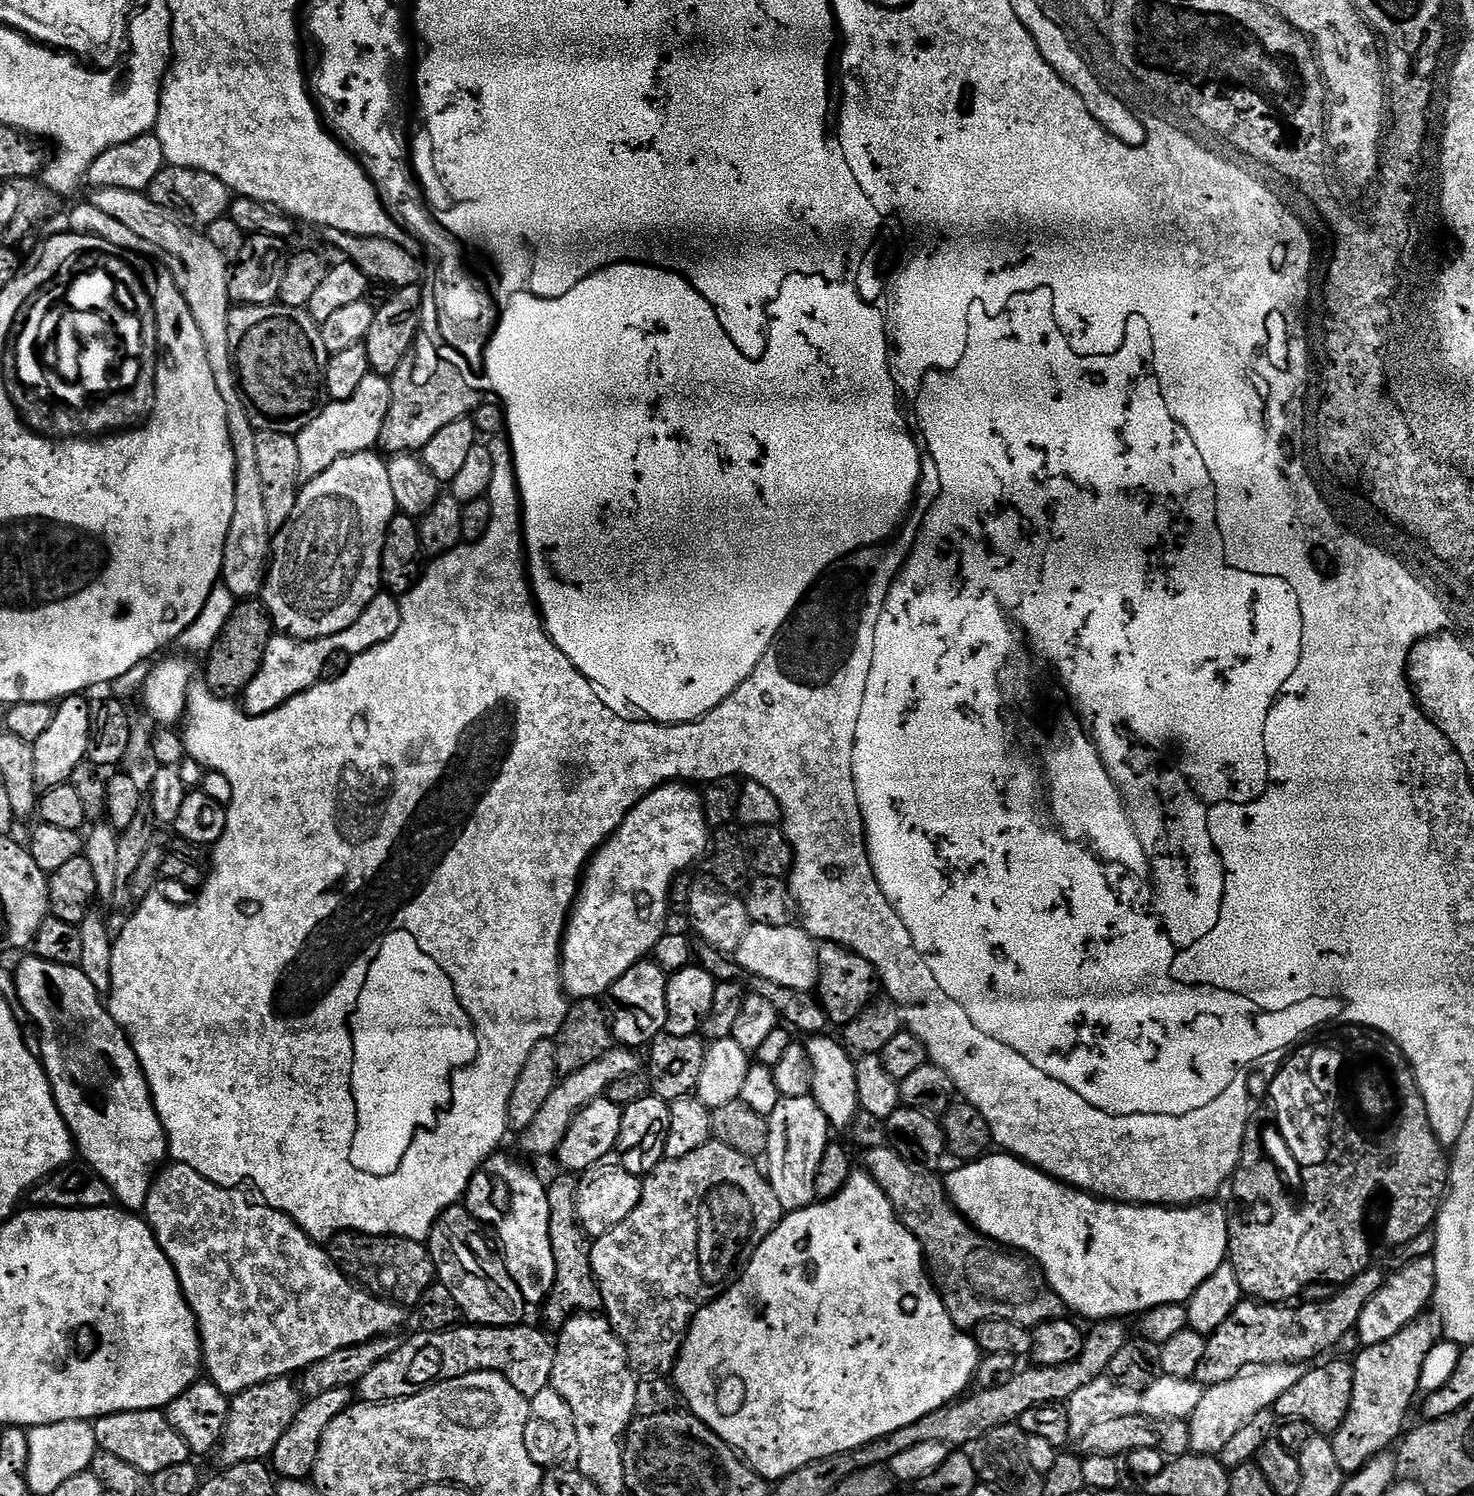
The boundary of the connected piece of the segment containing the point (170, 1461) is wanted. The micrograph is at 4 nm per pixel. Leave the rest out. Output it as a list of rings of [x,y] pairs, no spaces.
[[[151,1408],[137,1412],[115,1412],[109,1416],[99,1417],[95,1421],[96,1446],[99,1451],[118,1454],[130,1466],[138,1466],[151,1477],[158,1470],[166,1470],[166,1466],[187,1464],[190,1460],[188,1443],[170,1426],[167,1415],[163,1411]]]

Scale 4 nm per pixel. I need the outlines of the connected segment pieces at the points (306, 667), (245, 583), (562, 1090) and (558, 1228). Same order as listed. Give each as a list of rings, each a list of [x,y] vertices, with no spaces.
[[[387,590],[377,591],[375,598],[366,606],[366,610],[346,630],[333,636],[323,636],[317,640],[294,640],[283,634],[273,635],[272,641],[266,646],[266,654],[258,674],[246,686],[242,693],[242,707],[250,716],[261,716],[278,706],[282,706],[290,698],[302,694],[308,688],[321,683],[322,666],[330,654],[344,650],[349,656],[361,656],[374,646],[394,638],[398,630],[398,622],[402,622],[400,600]]]
[[[210,364],[210,368],[214,373],[215,385],[218,386],[218,392],[222,395],[223,404],[226,406],[230,442],[236,459],[234,521],[244,524],[261,524],[261,528],[234,526],[226,534],[222,584],[230,590],[230,594],[234,594],[240,600],[250,600],[259,597],[264,591],[274,539],[274,530],[267,524],[266,518],[265,484],[262,482],[262,473],[258,470],[258,446],[256,445],[258,430],[248,417],[248,405],[241,394],[235,367],[226,364]]]
[[[613,1046],[608,1049],[607,1054],[598,1058],[598,1062],[590,1062],[590,1066],[582,1066],[582,1070],[563,1077],[543,1103],[542,1110],[534,1118],[533,1124],[524,1132],[519,1133],[520,1148],[525,1152],[523,1155],[525,1157],[555,1157],[556,1151],[560,1149],[562,1138],[566,1138],[566,1130],[570,1130],[570,1122],[574,1122],[577,1114],[586,1106],[590,1106],[590,1102],[601,1099],[607,1093],[604,1092],[607,1088],[612,1088],[619,1080],[634,1075],[639,1064],[641,1067],[641,1057],[639,1060],[636,1056],[639,1055],[633,1049]]]
[[[560,1174],[553,1184],[547,1185],[550,1202],[550,1246],[554,1250],[556,1281],[551,1294],[542,1305],[542,1311],[545,1322],[553,1330],[563,1328],[571,1316],[599,1313],[604,1303],[592,1269],[592,1240],[580,1227],[576,1205],[577,1183],[575,1175]]]

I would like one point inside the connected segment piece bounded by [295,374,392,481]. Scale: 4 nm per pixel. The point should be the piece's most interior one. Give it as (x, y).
(343, 427)

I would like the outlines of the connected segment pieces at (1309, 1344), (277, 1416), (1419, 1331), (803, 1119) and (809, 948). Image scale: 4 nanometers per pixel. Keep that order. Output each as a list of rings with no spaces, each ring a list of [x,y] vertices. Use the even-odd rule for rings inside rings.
[[[1376,1267],[1357,1271],[1356,1277],[1337,1291],[1340,1292],[1337,1296],[1332,1294],[1319,1302],[1307,1302],[1301,1308],[1241,1299],[1230,1318],[1226,1318],[1226,1322],[1208,1337],[1206,1358],[1202,1358],[1195,1379],[1201,1385],[1211,1386],[1230,1382],[1234,1377],[1265,1364],[1304,1366],[1319,1361],[1323,1352],[1330,1351],[1348,1331],[1351,1333],[1357,1327],[1359,1316],[1383,1286],[1386,1272]]]
[[[288,1378],[267,1380],[265,1384],[259,1384],[231,1397],[228,1406],[228,1425],[218,1449],[218,1457],[220,1456],[224,1468],[233,1468],[251,1460],[267,1461],[271,1457],[274,1446],[278,1446],[282,1434],[290,1430],[294,1418],[300,1412],[302,1392],[297,1385],[295,1388],[292,1382]]]
[[[1425,1310],[1394,1337],[1359,1349],[1360,1357],[1353,1363],[1355,1380],[1351,1408],[1342,1427],[1333,1433],[1331,1439],[1338,1464],[1346,1474],[1363,1469],[1401,1437],[1404,1420],[1420,1392],[1420,1375],[1426,1354],[1441,1343],[1443,1335],[1439,1314],[1435,1310]]]
[[[781,1097],[777,1109],[769,1116],[768,1129],[770,1142],[767,1144],[766,1175],[771,1182],[771,1189],[777,1195],[779,1205],[784,1212],[797,1212],[808,1208],[817,1199],[815,1180],[822,1154],[830,1143],[830,1125],[815,1099],[804,1097]]]
[[[795,923],[786,926],[762,926],[761,924],[752,924],[749,927],[746,938],[742,938],[742,946],[734,953],[734,959],[741,969],[748,971],[749,977],[761,976],[770,982],[778,982],[778,986],[790,986],[790,990],[799,992],[812,992],[816,987],[818,978],[818,954],[816,949],[817,941],[813,940],[803,927]]]

